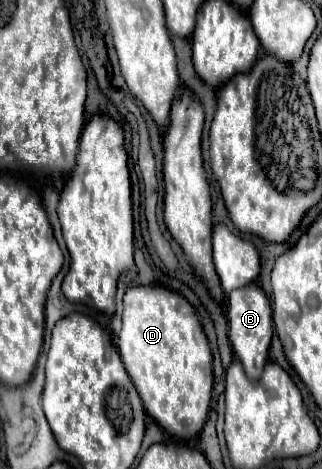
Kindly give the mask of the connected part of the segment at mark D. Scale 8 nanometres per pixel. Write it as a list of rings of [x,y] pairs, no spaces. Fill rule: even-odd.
[[[130,286],[124,292],[122,330],[116,346],[146,412],[168,434],[194,438],[206,422],[214,380],[212,352],[196,308],[170,288]]]

